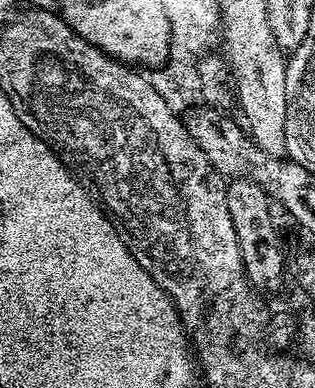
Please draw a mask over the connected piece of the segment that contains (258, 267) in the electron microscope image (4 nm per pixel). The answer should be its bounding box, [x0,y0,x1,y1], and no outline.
[226,177,282,290]

